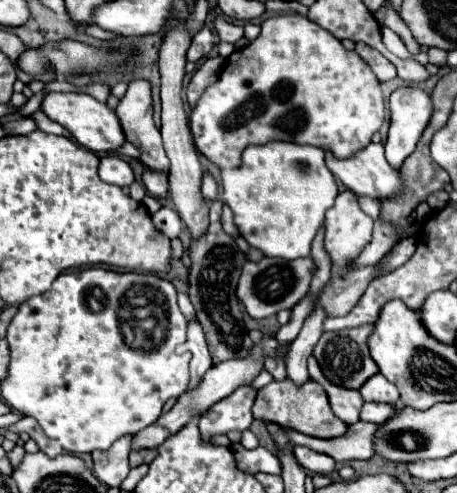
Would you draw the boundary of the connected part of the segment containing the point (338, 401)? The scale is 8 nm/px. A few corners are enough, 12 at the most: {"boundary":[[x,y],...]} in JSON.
{"boundary":[[309,356],[309,378],[329,396],[333,414],[345,424],[359,420],[363,406],[357,390],[337,388],[323,376],[317,360]]}

